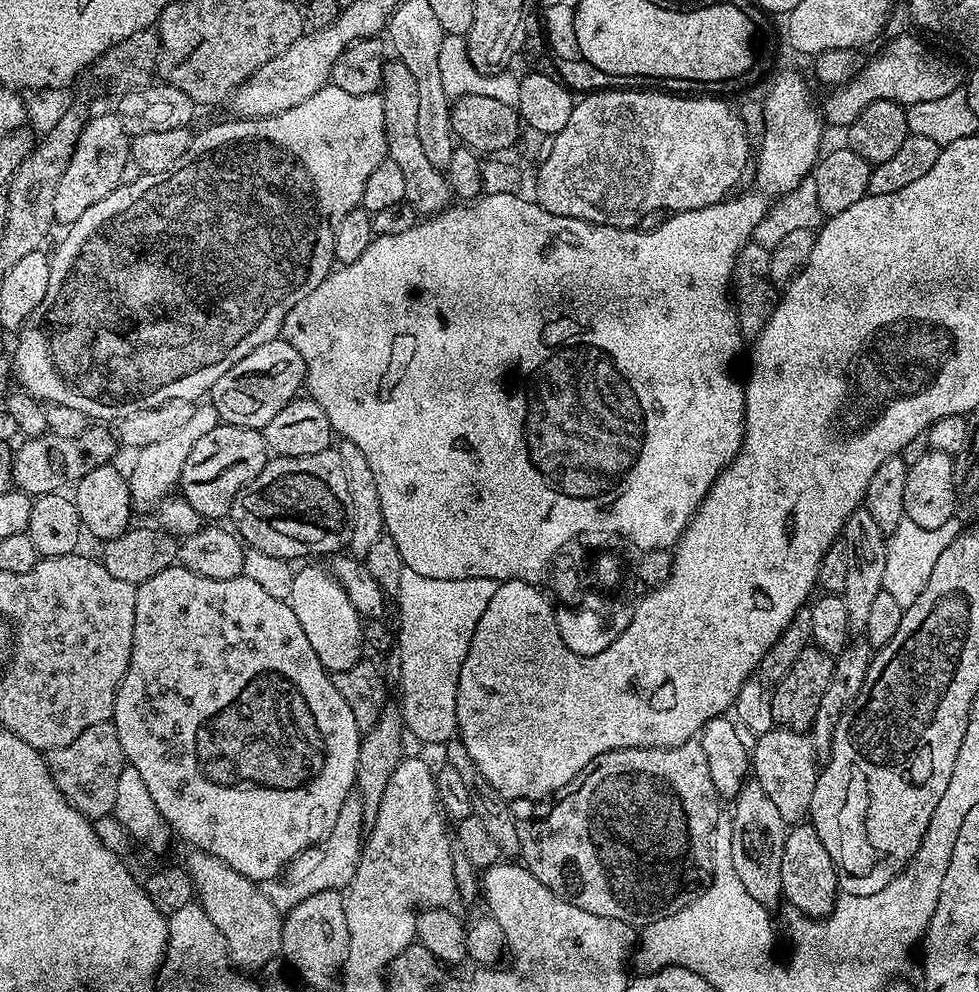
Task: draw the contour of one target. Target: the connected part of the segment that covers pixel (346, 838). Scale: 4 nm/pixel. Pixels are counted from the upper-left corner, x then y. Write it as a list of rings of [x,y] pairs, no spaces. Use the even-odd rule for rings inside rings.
[[[353,794],[346,798],[346,802],[342,802],[342,810],[338,810],[338,818],[334,821],[330,834],[325,836],[322,841],[322,858],[319,859],[319,863],[311,875],[301,883],[295,883],[289,888],[283,888],[278,884],[272,885],[268,880],[263,881],[262,887],[266,898],[270,898],[270,902],[274,902],[274,906],[280,913],[287,914],[294,906],[298,906],[298,902],[310,898],[310,894],[347,889],[349,882],[358,870],[360,853],[364,847],[365,839],[366,825],[362,802],[359,796]]]

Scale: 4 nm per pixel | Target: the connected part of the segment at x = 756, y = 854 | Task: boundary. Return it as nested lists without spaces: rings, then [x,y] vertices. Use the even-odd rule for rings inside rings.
[[[754,778],[745,780],[738,795],[734,797],[730,811],[734,822],[734,842],[730,850],[734,854],[734,871],[742,886],[754,897],[754,902],[765,906],[781,903],[782,890],[782,846],[786,846],[789,824],[782,818],[782,810],[776,809],[774,801]]]

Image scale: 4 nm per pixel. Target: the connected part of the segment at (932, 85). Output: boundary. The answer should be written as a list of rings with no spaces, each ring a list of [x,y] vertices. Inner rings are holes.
[[[900,36],[892,40],[880,56],[876,56],[864,68],[864,73],[856,74],[845,84],[833,87],[832,92],[822,100],[822,115],[829,125],[847,126],[854,122],[866,106],[879,100],[892,100],[907,108],[918,102],[937,101],[954,89],[961,87],[962,76],[958,69],[950,66],[942,57],[935,56],[916,38]]]

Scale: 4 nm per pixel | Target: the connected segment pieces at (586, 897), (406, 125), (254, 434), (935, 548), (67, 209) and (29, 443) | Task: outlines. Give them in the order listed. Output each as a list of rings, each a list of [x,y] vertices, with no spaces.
[[[699,742],[679,744],[673,748],[613,748],[583,773],[582,779],[575,787],[556,799],[551,801],[553,804],[549,806],[548,812],[542,813],[537,820],[518,823],[519,859],[524,867],[530,870],[530,874],[534,874],[538,882],[542,882],[542,886],[546,886],[566,902],[578,906],[578,910],[587,910],[590,914],[614,918],[618,922],[633,926],[643,926],[658,922],[658,918],[678,914],[688,904],[689,898],[701,891],[702,881],[709,875],[712,866],[710,838],[714,834],[714,826],[722,810],[722,798],[714,790],[714,781],[710,779],[710,766],[706,763],[706,754]]]
[[[397,58],[389,59],[384,65],[382,95],[384,97],[384,129],[388,147],[387,159],[392,160],[402,169],[406,182],[405,201],[424,218],[443,212],[453,203],[452,188],[448,184],[447,175],[441,169],[432,166],[429,159],[425,157],[425,151],[422,150],[417,131],[417,83],[407,66]]]
[[[223,422],[216,425],[210,434],[198,441],[194,450],[186,457],[186,466],[182,466],[182,478],[178,485],[179,495],[183,496],[201,518],[208,522],[220,522],[229,515],[232,503],[238,494],[258,474],[262,474],[268,465],[270,453],[264,441],[263,431],[254,428],[243,428]]]
[[[905,518],[898,522],[894,531],[887,533],[886,570],[882,570],[882,586],[886,594],[891,594],[898,601],[898,606],[908,608],[916,601],[918,594],[922,594],[926,582],[930,582],[930,574],[934,574],[934,562],[938,562],[942,550],[946,550],[946,546],[950,546],[950,542],[954,542],[954,538],[962,531],[962,524],[958,521],[959,519],[953,518],[942,522],[942,526],[934,526],[934,530],[926,530],[926,526],[918,526],[918,522],[910,522]]]
[[[108,110],[101,116],[93,115],[84,125],[82,134],[74,146],[74,154],[70,158],[70,166],[62,178],[58,178],[58,187],[54,189],[54,218],[56,224],[71,226],[94,202],[102,202],[106,194],[110,194],[122,184],[121,171],[130,157],[130,137],[115,111]]]
[[[89,426],[82,434],[74,438],[62,438],[45,434],[29,436],[20,449],[16,448],[12,458],[11,483],[21,493],[33,498],[44,496],[48,492],[60,492],[64,487],[75,485],[90,470],[109,463],[112,455],[118,452],[118,441],[113,429],[108,426]]]

